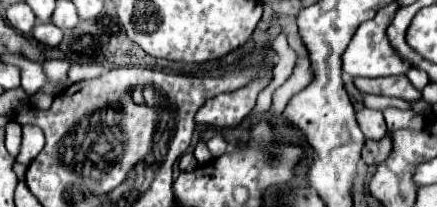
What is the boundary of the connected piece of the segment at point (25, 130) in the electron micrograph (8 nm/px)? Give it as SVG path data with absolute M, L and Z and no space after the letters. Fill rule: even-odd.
M30 123L22 125L22 142L20 155L16 157L16 161L28 165L44 147L44 133L40 127L34 127Z

